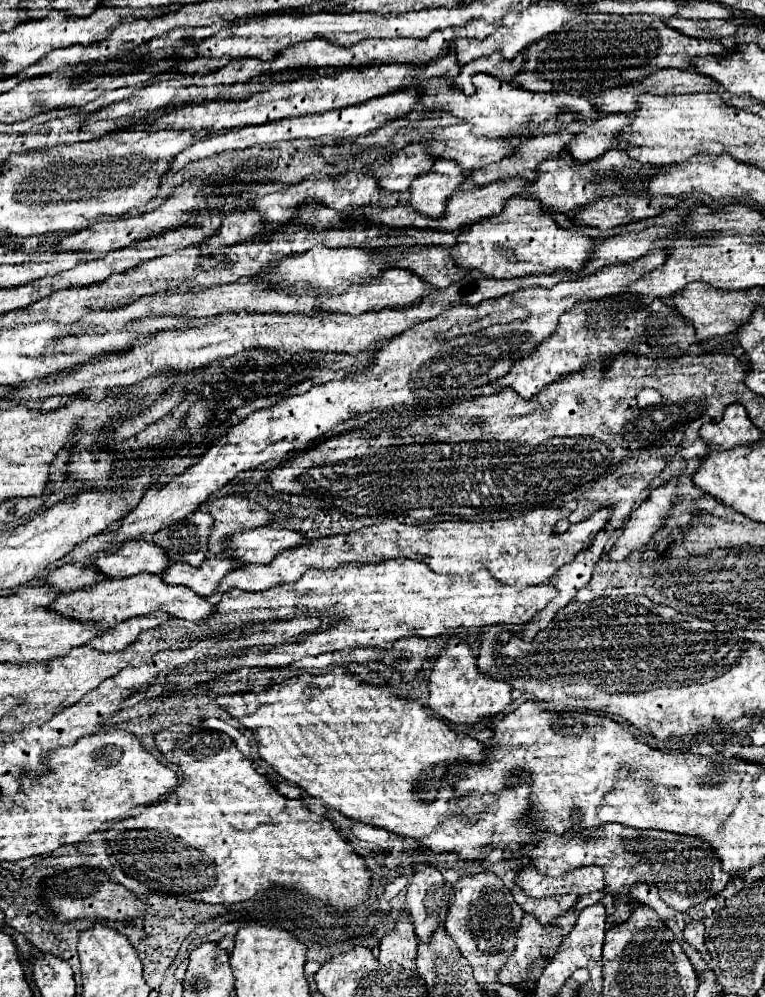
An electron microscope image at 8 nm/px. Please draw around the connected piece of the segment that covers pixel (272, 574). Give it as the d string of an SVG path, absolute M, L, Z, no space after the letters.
M298 545L298 547L292 547L292 549L286 549L286 551L280 551L272 563L268 565L242 565L240 569L234 569L230 571L218 585L218 593L224 593L228 589L244 589L244 591L266 591L274 585L280 585L280 583L294 583L298 581L298 577L302 577L302 573L308 569L302 561L302 551L304 551L304 545Z

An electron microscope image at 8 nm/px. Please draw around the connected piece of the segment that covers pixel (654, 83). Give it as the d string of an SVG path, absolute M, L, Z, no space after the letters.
M664 69L648 75L646 79L638 81L642 91L652 95L678 95L678 93L718 93L720 97L728 97L730 93L722 89L710 77L702 77L694 71L680 71L680 69Z

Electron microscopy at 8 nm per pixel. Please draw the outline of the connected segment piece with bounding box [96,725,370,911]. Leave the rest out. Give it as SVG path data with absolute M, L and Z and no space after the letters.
M172 725L154 733L154 745L170 763L180 767L182 783L166 801L146 807L136 817L126 817L98 829L102 841L96 845L96 855L114 857L128 877L134 877L156 893L188 895L200 903L253 900L258 891L272 885L286 885L304 893L304 899L322 901L340 911L362 905L368 899L370 871L332 823L310 811L302 800L280 795L264 775L256 773L226 733L208 727Z

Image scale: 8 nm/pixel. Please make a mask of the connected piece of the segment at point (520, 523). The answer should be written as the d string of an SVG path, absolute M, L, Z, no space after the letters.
M534 507L530 513L496 521L428 521L422 525L388 523L388 559L408 557L426 563L434 573L472 575L488 569L508 585L526 587L546 583L562 565L570 563L578 551L586 549L594 535L604 529L610 509L596 511L590 519L570 525L562 535L556 535L554 521L560 520L560 508Z

